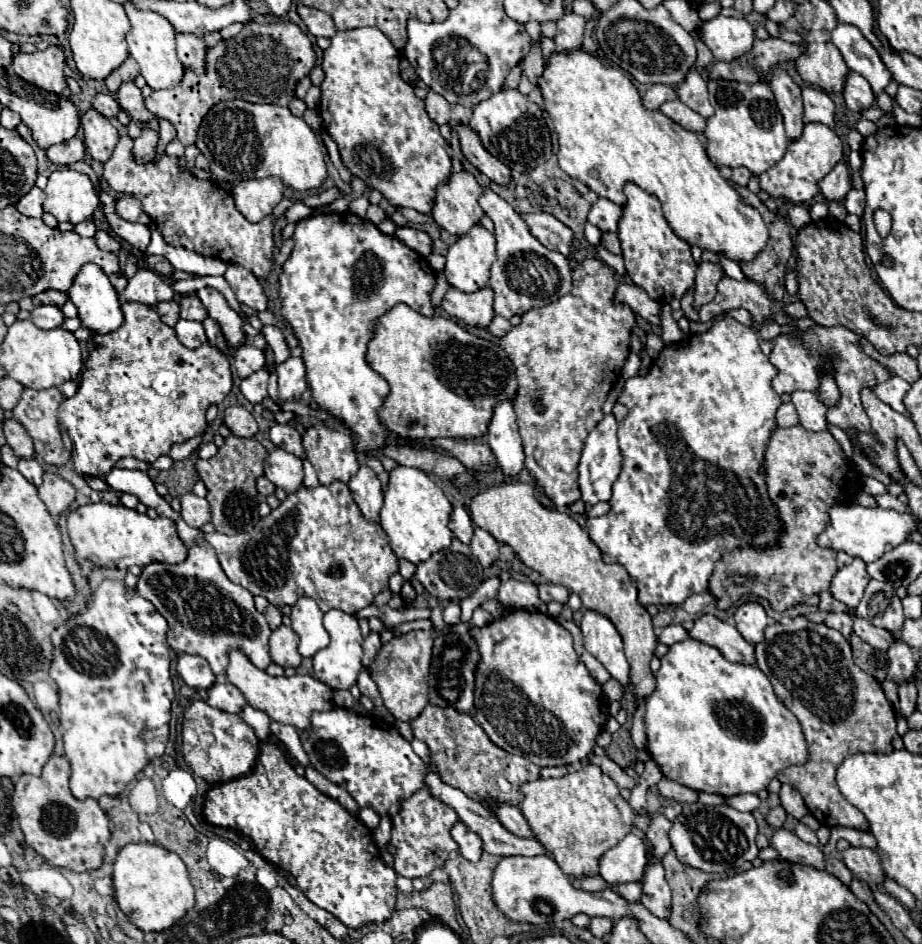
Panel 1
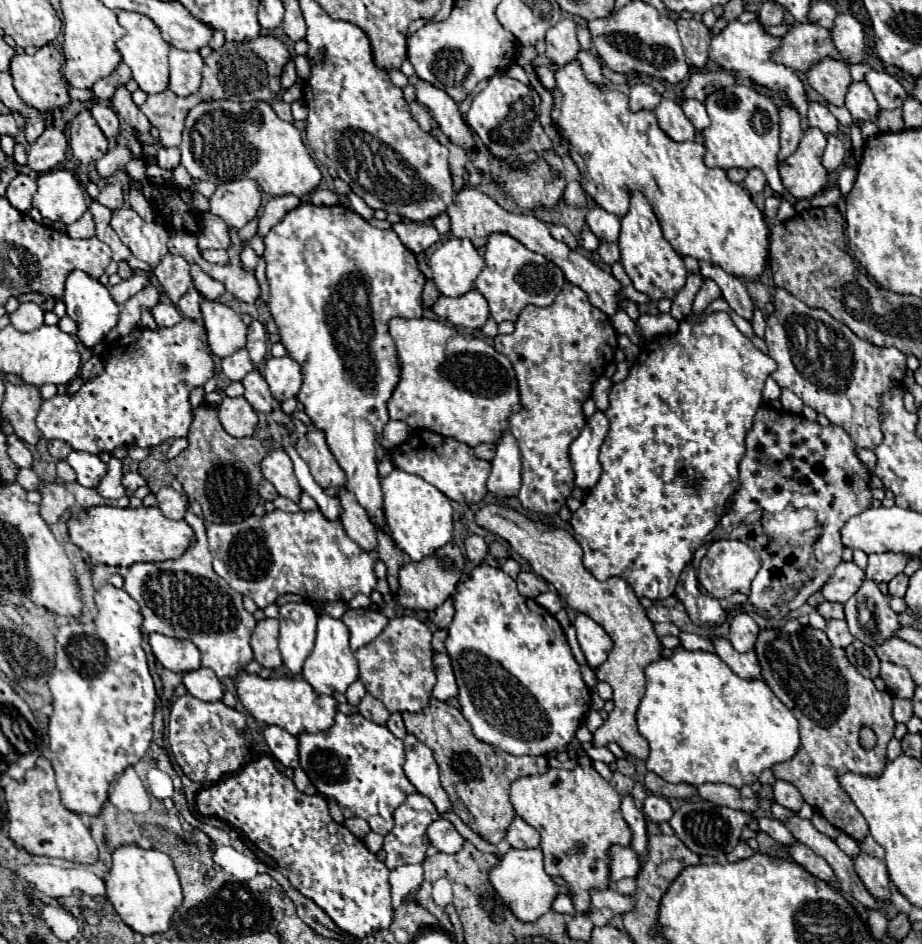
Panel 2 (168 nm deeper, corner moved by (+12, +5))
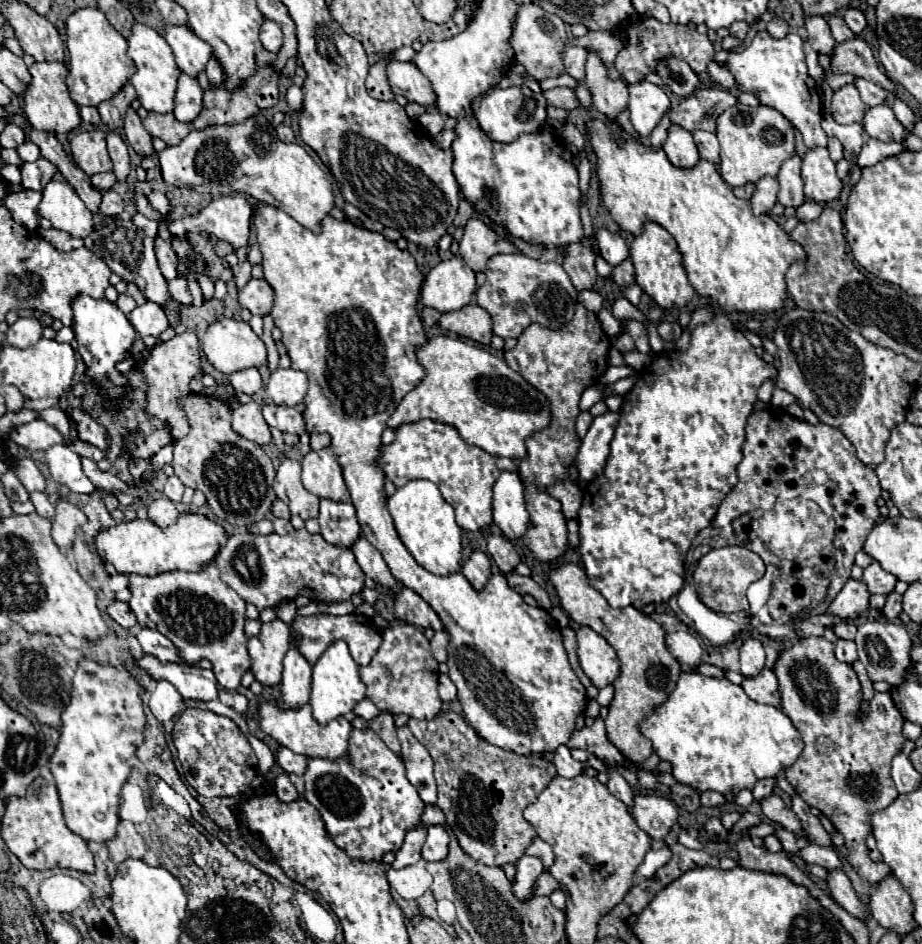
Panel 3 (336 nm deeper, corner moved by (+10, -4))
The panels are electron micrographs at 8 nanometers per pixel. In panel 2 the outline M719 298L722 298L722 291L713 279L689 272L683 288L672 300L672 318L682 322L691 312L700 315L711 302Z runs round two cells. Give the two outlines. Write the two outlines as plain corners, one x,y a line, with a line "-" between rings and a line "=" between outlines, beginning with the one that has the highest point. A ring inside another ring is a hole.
689,272
686,277
686,283
683,288
679,289
677,295
672,300
670,312
672,318
677,322
682,322
692,312
695,296
697,295
701,285
703,284
703,276
700,273
=
704,277
703,284
695,296
694,304
692,305
692,312
695,315
700,315
711,302
719,298
722,298
722,291
719,285
717,285
713,279

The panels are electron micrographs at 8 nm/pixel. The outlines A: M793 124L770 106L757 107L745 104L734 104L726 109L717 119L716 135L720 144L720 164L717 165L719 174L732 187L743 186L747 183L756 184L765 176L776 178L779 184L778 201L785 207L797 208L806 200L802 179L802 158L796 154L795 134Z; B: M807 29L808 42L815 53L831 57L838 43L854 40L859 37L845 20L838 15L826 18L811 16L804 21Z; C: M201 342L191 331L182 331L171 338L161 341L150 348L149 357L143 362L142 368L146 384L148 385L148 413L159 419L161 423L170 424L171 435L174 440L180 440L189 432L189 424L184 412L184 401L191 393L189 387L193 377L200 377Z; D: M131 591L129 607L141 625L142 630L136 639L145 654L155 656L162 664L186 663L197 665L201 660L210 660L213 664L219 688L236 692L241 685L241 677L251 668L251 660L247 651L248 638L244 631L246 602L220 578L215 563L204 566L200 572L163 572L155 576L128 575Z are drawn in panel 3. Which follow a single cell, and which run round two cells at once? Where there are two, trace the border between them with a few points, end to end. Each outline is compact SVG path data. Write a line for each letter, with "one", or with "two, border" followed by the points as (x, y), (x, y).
A: two, border (795, 154), (790, 156), (780, 166), (776, 177)
B: two, border (828, 19), (830, 33), (837, 43)
C: one
D: two, border (142, 628), (151, 627), (160, 631), (172, 643), (178, 652), (178, 656), (184, 662)

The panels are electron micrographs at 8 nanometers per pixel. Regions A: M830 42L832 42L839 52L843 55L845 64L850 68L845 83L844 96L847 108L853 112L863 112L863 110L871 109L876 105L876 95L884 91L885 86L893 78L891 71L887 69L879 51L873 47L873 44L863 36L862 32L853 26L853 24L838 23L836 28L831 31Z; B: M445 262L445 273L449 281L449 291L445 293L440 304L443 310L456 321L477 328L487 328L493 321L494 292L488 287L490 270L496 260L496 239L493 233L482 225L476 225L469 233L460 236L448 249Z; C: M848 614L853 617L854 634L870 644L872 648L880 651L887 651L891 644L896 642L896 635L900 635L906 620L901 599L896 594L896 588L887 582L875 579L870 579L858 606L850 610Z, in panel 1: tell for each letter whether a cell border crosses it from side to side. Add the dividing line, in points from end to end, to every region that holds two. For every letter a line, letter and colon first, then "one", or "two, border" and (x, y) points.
A: two, border (850, 71), (852, 70), (862, 75), (876, 94)
B: two, border (450, 287), (452, 286), (466, 292), (474, 291), (483, 286), (487, 287)
C: two, border (852, 610), (852, 613), (857, 617), (865, 619), (873, 625), (884, 628), (895, 635)

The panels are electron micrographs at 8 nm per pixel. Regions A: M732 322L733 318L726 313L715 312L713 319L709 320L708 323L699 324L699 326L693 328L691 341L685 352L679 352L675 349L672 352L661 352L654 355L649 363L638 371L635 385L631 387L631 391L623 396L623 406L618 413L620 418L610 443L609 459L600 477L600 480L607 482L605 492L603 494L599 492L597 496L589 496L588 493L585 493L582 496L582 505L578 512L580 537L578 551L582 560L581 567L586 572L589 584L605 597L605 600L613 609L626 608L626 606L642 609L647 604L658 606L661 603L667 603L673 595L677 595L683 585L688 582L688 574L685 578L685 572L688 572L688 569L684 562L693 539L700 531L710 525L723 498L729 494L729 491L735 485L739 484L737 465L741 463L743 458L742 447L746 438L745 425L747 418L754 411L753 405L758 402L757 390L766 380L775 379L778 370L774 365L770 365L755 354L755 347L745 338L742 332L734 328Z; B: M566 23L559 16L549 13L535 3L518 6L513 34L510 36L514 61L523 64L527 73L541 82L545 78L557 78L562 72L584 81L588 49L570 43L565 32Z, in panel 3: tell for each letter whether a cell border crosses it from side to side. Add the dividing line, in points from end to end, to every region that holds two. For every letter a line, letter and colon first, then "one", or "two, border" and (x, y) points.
A: one
B: two, border (570, 43), (562, 51), (561, 59), (564, 71)

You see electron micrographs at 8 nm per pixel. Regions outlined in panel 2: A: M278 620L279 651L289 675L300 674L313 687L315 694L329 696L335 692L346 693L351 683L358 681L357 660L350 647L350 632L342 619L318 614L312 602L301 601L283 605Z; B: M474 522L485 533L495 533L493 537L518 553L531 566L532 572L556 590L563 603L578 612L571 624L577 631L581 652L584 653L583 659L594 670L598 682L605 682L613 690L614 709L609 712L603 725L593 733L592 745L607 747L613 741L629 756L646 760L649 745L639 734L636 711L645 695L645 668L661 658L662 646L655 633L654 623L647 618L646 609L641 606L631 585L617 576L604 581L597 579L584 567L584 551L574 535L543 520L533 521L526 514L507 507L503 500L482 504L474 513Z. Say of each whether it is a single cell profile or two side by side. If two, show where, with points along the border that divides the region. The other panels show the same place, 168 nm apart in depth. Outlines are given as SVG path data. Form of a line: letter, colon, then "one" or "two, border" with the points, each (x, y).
A: two, border (318, 614), (313, 647), (304, 660), (301, 673)
B: two, border (578, 613), (582, 612), (590, 616), (612, 641), (612, 648), (606, 659), (593, 669)

